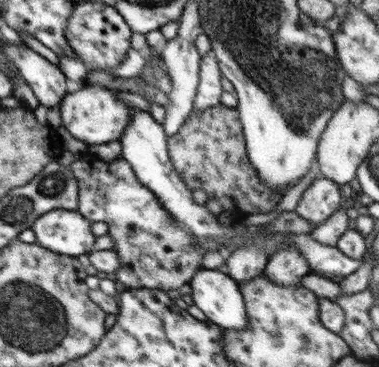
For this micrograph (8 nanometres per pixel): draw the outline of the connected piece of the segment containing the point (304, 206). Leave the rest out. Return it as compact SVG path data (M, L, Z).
M318 176L304 190L295 212L311 224L319 226L340 206L341 192L339 191L339 185L328 178Z

